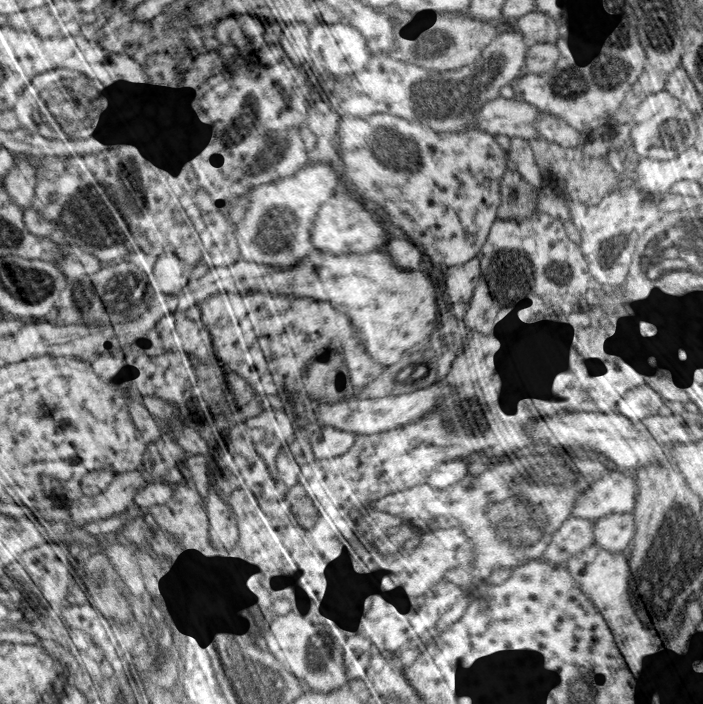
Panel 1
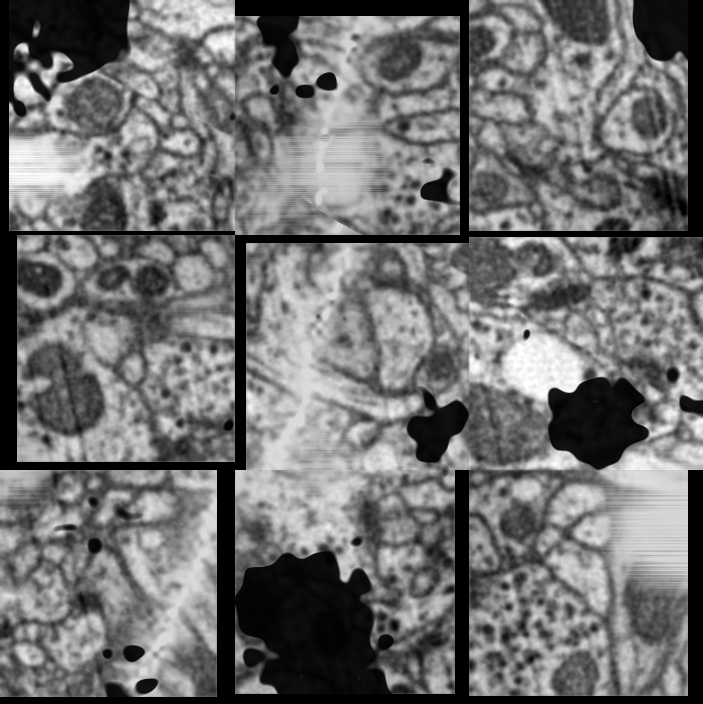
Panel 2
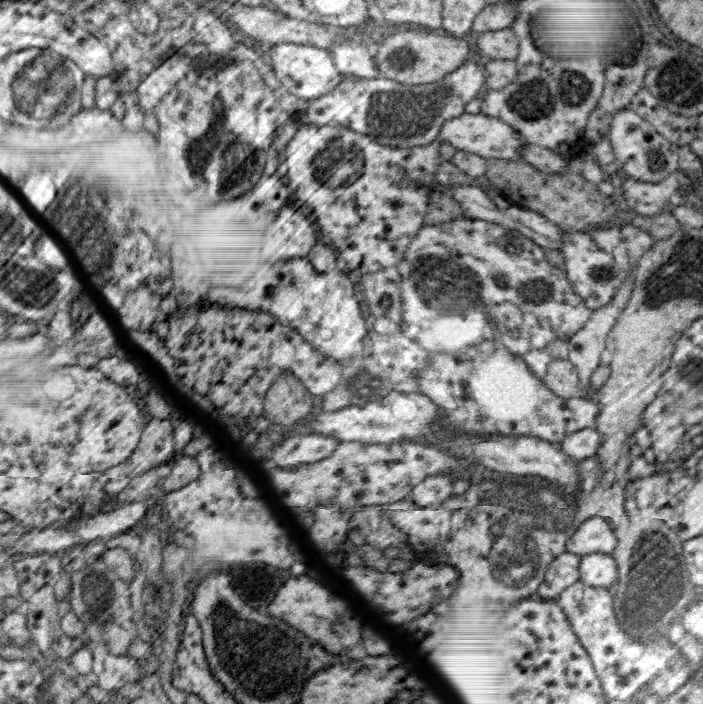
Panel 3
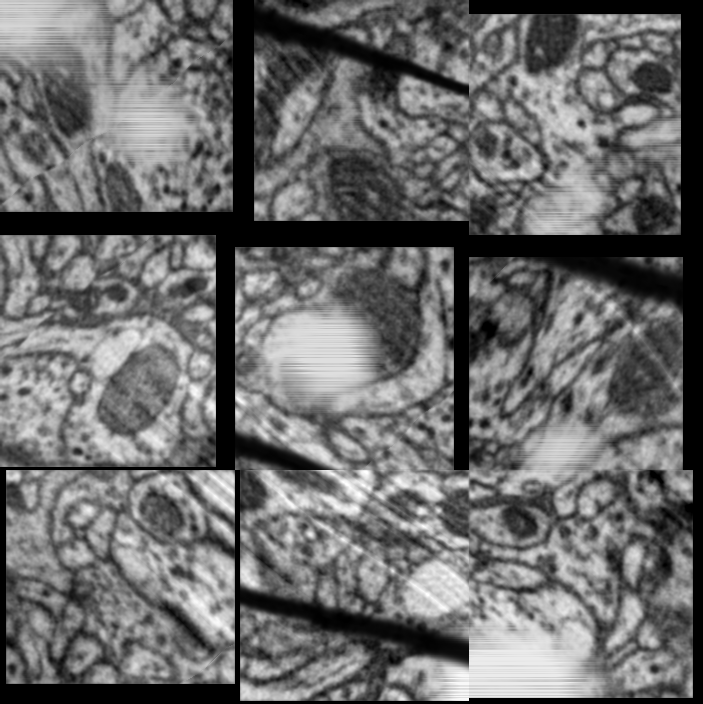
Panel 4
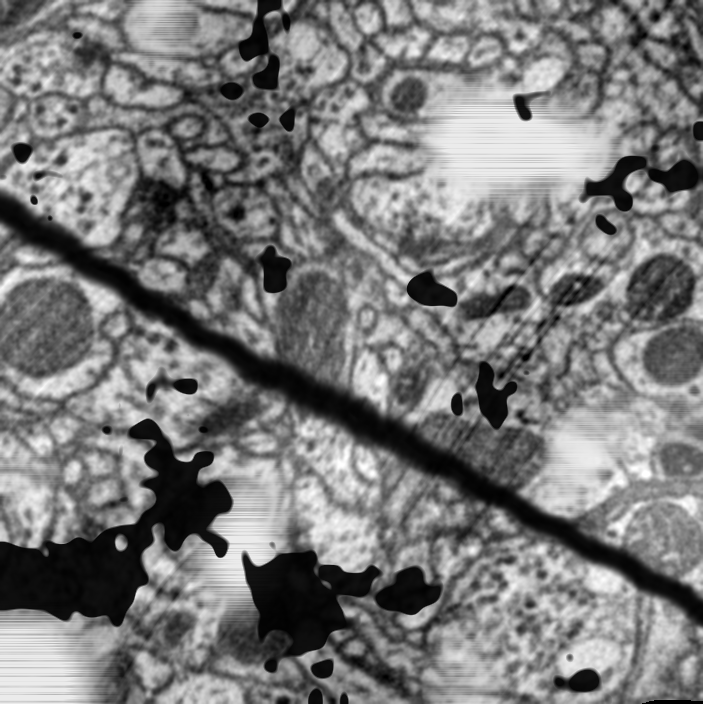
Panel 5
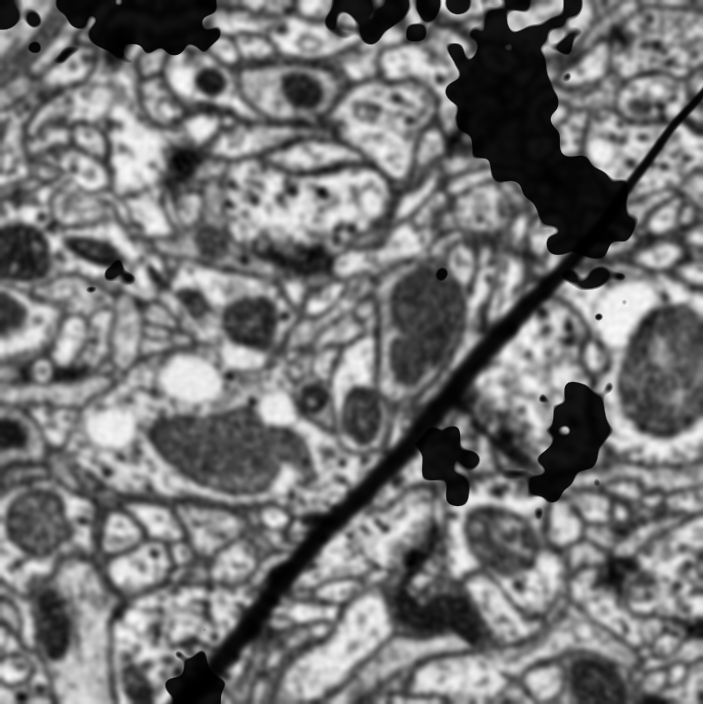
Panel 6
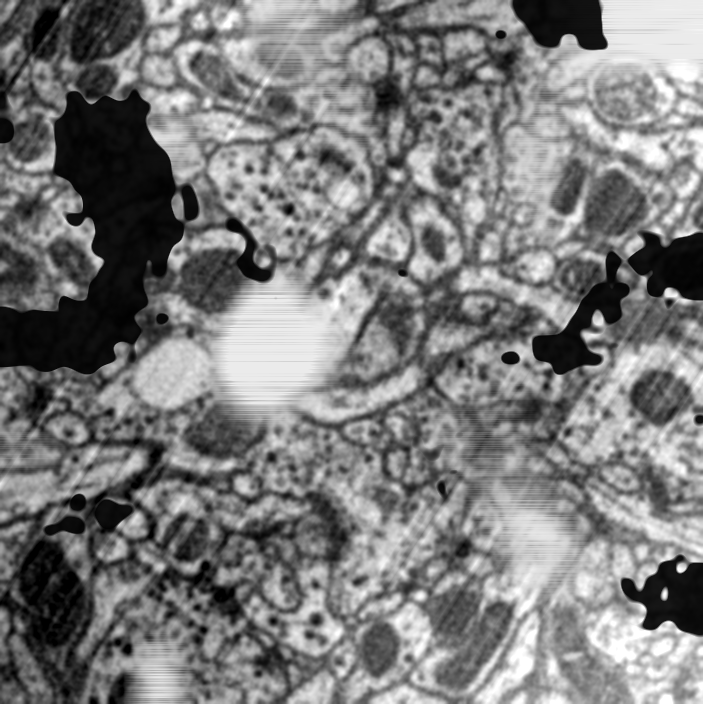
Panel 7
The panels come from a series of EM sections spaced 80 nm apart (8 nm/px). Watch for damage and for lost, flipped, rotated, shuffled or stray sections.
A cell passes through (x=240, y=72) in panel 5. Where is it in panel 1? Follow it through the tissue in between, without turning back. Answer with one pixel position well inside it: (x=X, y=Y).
(x=240, y=31)

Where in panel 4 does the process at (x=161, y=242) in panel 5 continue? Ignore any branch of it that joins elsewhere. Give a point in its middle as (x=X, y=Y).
(x=66, y=244)

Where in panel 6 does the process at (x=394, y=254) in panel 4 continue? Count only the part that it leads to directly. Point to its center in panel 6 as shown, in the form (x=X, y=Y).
(x=460, y=259)

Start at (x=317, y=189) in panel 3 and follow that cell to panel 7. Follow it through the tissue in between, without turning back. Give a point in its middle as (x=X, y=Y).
(x=290, y=196)

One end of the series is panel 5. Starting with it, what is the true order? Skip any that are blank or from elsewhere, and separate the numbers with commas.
5, 6, 4, 2, 7, 1, 3

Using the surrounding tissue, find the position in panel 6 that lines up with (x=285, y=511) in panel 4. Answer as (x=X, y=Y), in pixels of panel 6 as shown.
(x=55, y=278)

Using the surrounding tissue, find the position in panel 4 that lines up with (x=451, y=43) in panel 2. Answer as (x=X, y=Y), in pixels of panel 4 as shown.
(x=470, y=504)

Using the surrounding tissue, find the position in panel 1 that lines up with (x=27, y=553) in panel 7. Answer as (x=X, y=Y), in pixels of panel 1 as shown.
(x=697, y=532)

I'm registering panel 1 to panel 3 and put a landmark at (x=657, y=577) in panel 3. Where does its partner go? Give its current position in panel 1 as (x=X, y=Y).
(x=677, y=546)

